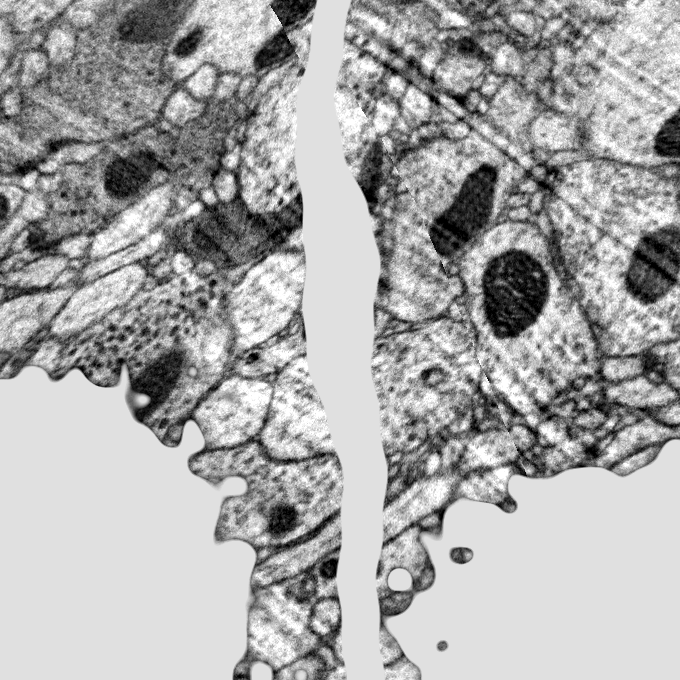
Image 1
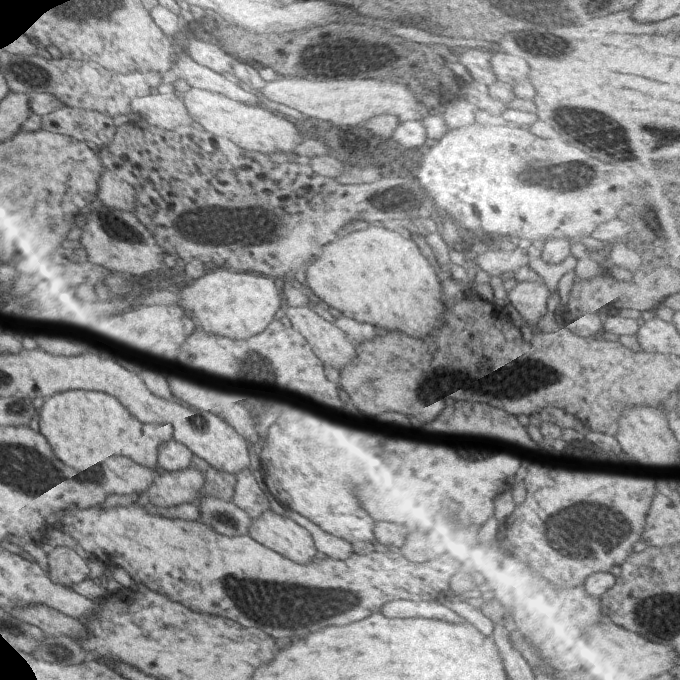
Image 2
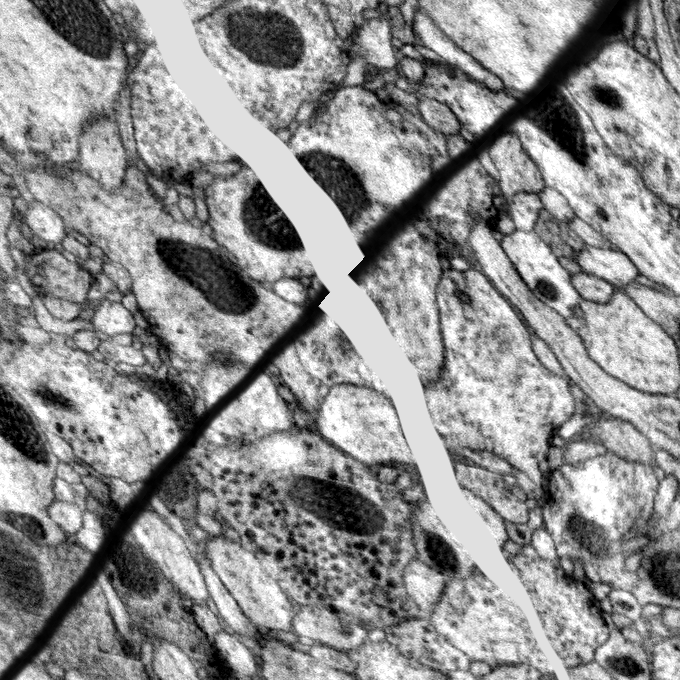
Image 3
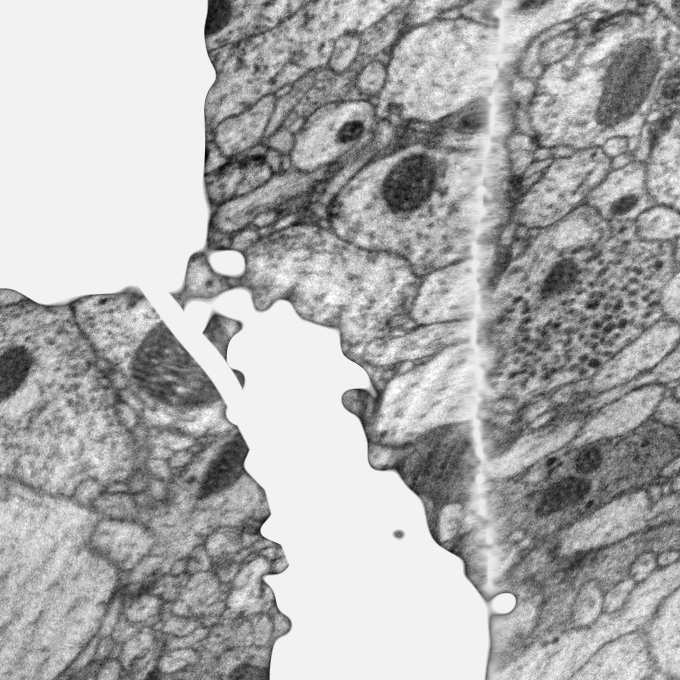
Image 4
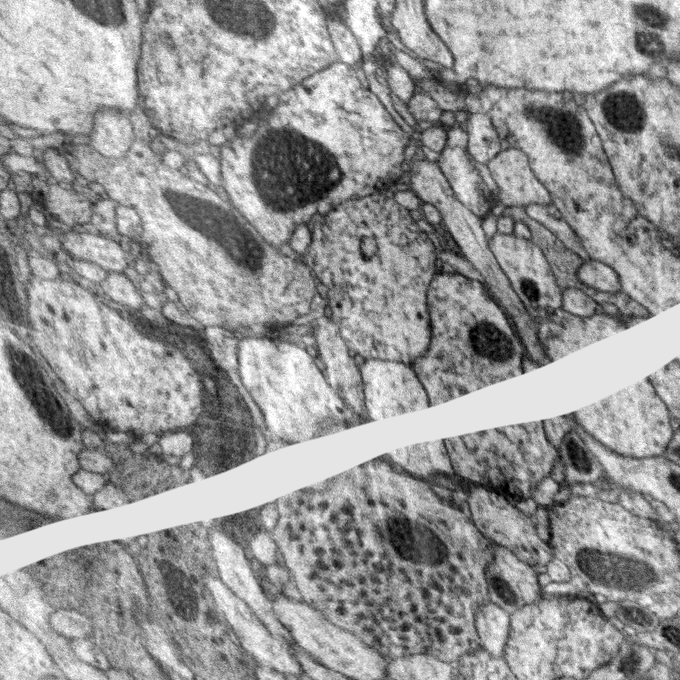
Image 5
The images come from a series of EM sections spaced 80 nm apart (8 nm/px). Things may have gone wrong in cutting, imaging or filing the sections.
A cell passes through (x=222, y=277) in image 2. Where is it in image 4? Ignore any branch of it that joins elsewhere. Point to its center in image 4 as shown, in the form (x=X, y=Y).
(x=459, y=291)

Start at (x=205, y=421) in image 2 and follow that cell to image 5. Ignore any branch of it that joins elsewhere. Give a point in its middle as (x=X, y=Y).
(x=531, y=274)

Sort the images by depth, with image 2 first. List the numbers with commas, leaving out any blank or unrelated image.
2, 3, 1, 5, 4

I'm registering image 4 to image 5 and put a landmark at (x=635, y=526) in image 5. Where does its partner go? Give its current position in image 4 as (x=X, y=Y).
(x=574, y=63)

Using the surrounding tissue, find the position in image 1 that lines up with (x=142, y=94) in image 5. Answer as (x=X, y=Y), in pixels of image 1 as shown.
(x=580, y=170)

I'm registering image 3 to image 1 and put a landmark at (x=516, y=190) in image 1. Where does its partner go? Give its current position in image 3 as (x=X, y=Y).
(x=182, y=218)

